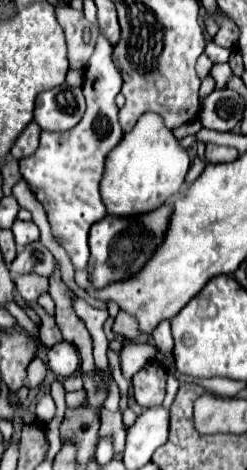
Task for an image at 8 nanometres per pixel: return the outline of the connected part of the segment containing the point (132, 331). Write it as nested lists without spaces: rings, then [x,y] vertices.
[[[121,310],[119,316],[115,318],[113,334],[123,336],[123,338],[127,338],[127,340],[137,340],[137,336],[139,336],[139,322],[137,322],[137,318]]]

